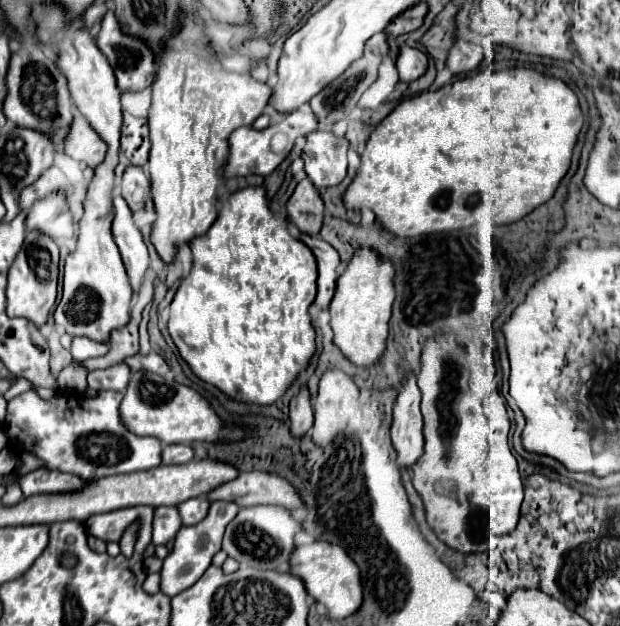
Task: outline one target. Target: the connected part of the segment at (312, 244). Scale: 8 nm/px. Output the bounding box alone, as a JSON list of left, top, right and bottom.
[302,235,340,309]

